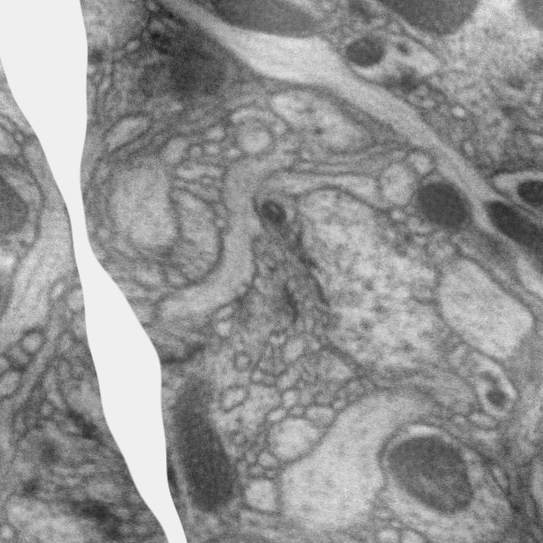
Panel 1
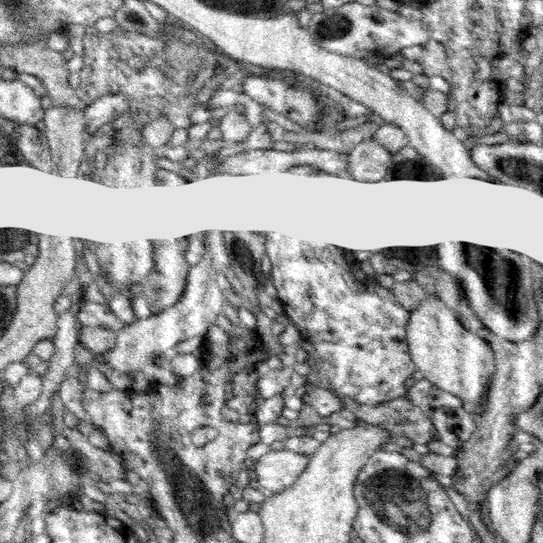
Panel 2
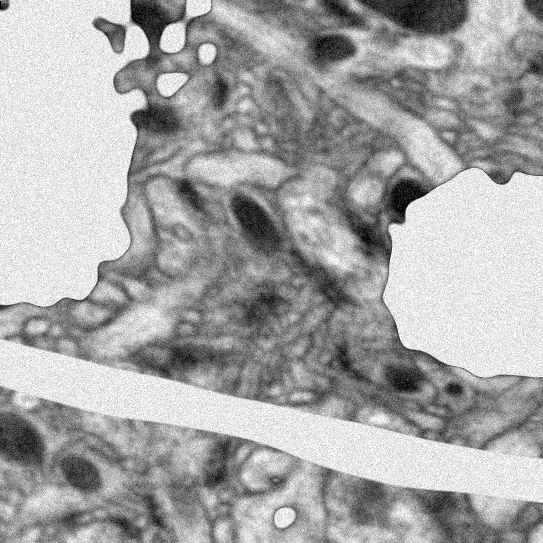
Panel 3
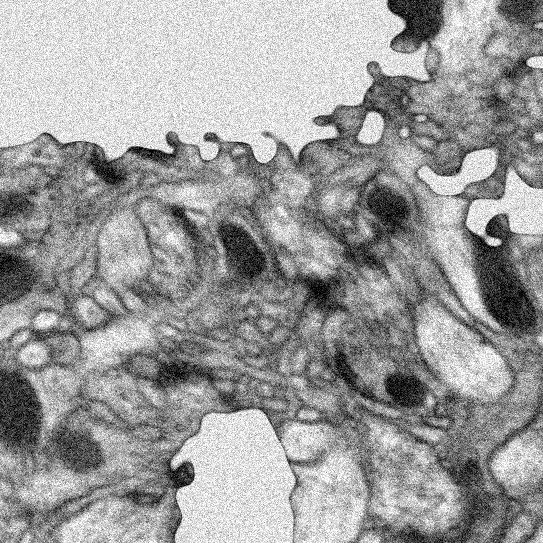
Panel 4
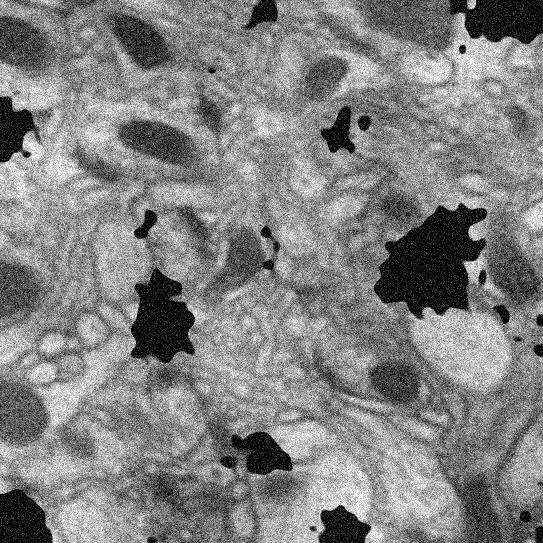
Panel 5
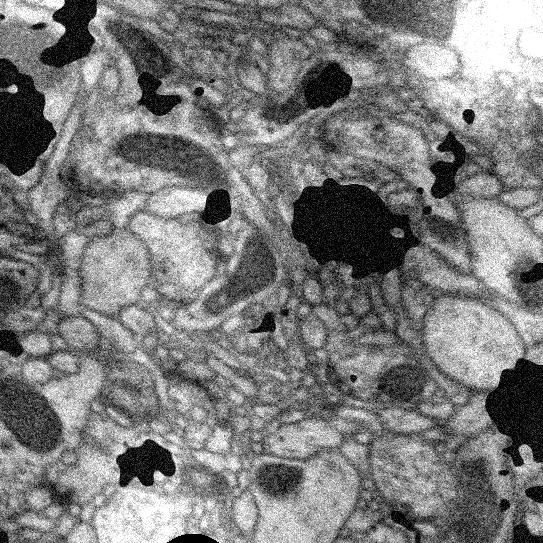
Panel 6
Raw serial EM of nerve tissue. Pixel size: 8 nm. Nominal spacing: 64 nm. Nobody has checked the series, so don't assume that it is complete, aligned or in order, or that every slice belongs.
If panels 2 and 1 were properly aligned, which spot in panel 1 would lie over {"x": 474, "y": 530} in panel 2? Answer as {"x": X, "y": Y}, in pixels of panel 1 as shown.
{"x": 514, "y": 503}

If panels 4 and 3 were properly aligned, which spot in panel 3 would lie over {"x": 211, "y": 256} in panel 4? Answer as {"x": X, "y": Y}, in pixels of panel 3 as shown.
{"x": 225, "y": 231}

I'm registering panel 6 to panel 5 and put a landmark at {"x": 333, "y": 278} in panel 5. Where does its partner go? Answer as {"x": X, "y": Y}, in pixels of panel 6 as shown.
{"x": 345, "y": 291}

